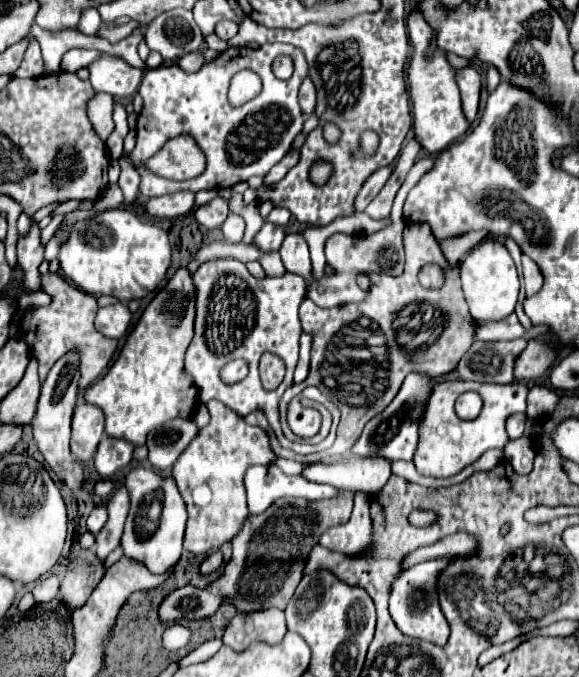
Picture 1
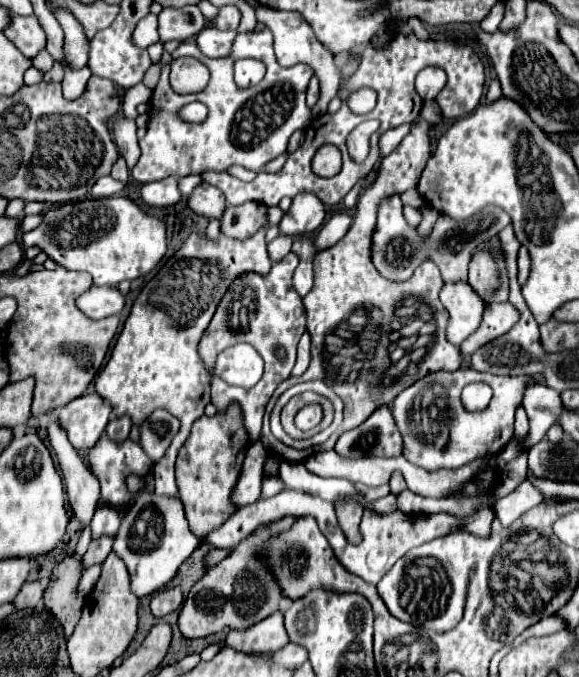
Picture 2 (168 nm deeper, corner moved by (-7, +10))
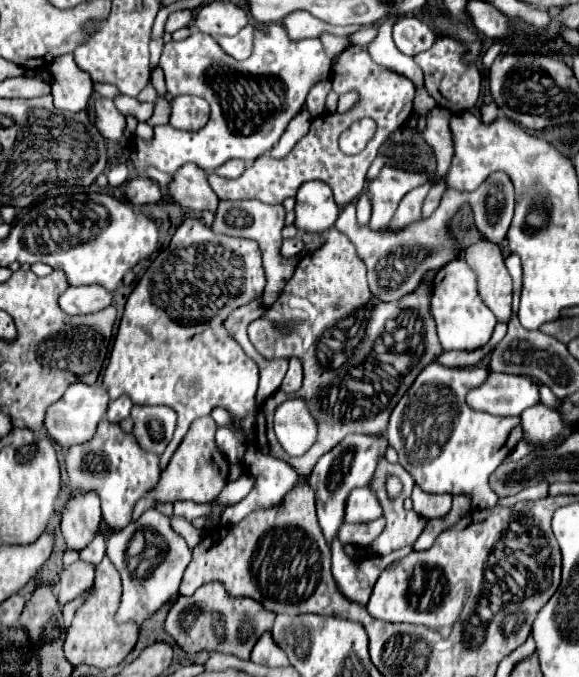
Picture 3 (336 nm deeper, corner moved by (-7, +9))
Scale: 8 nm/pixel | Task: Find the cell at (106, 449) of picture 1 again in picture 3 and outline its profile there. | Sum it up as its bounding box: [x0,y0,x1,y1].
[107,396,133,424]

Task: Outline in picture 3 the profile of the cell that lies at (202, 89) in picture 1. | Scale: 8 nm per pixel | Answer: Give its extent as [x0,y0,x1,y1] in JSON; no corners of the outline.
[129,24,331,174]

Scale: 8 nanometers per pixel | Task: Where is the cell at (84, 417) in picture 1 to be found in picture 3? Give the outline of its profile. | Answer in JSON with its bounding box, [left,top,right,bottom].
[45,382,109,448]

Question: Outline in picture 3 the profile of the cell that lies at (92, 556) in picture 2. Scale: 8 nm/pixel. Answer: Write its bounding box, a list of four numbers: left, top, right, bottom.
[57,560,95,606]

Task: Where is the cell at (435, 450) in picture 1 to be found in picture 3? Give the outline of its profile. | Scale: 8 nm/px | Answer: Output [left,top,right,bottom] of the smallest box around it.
[387,362,523,508]

